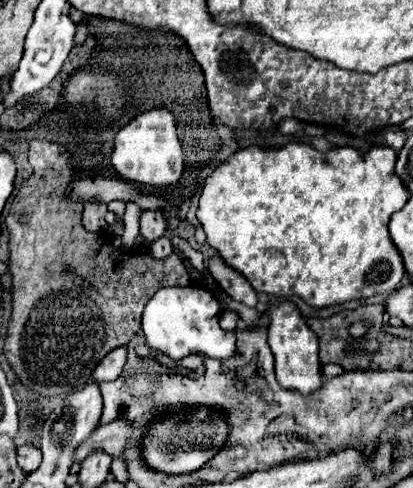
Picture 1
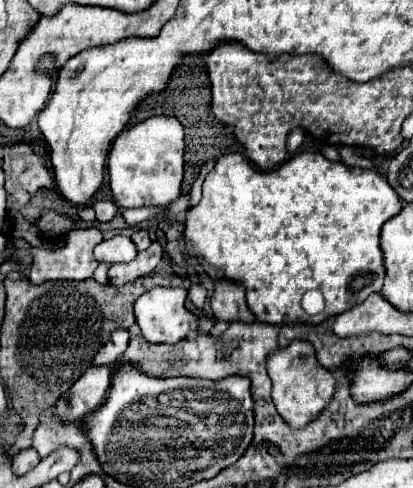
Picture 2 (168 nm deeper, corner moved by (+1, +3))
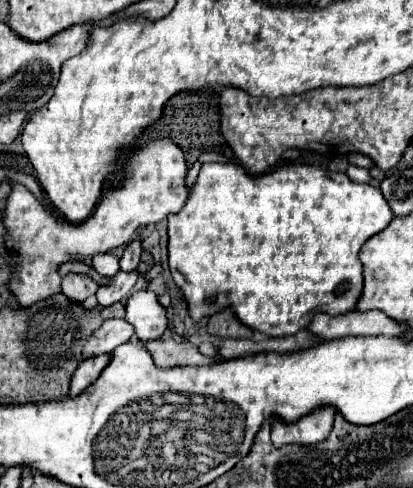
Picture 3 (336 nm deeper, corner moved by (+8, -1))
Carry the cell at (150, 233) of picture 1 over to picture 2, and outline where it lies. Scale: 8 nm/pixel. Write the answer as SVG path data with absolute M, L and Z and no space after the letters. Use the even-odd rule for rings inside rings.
M135 230L133 236L131 236L131 240L135 242L135 246L137 246L139 252L145 250L145 248L149 248L149 244L151 244L151 240L149 240L149 232L147 232L147 230Z

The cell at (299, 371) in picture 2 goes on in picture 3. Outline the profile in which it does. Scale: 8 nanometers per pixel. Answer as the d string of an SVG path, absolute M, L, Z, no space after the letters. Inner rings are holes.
M318 408L314 414L300 418L296 424L282 424L280 420L272 422L272 444L282 448L286 444L314 446L328 438L334 424L334 408Z

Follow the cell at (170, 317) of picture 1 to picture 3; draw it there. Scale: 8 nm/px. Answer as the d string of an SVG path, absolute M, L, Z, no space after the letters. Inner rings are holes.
M152 290L134 292L126 302L126 320L134 326L136 338L142 342L156 340L168 328L166 310L158 304Z

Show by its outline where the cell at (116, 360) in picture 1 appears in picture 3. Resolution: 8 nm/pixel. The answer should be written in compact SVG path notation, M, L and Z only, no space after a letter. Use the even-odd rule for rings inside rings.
M104 320L102 326L92 332L84 346L84 358L96 354L110 354L116 346L128 342L134 336L134 328L126 320Z

